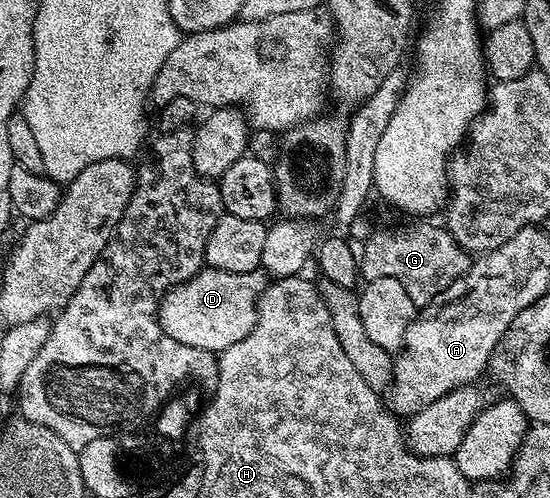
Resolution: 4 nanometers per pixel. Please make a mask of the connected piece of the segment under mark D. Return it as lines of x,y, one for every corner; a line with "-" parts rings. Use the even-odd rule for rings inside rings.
204,267
197,275
173,286
164,295
163,300
159,302
159,322
165,335
169,335
169,339
177,339
177,343
185,343
189,347
203,349
209,355
218,355
224,349
233,347
233,343
241,343
241,339
245,339
245,335
249,335
249,331
253,331
257,319
259,296
265,292
268,284
269,277
261,268
234,273

